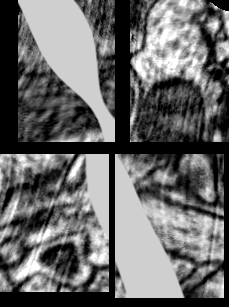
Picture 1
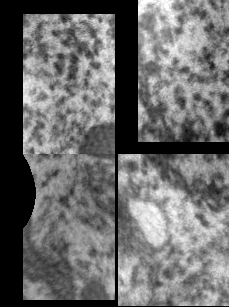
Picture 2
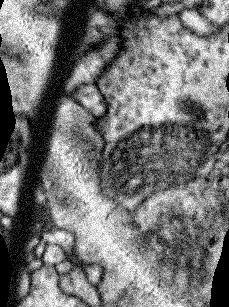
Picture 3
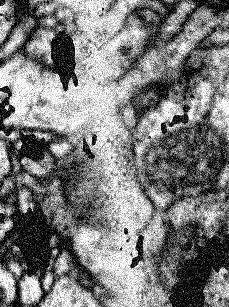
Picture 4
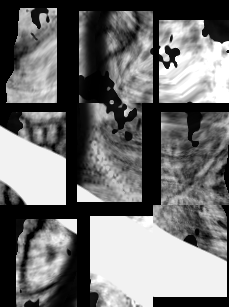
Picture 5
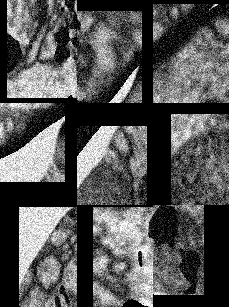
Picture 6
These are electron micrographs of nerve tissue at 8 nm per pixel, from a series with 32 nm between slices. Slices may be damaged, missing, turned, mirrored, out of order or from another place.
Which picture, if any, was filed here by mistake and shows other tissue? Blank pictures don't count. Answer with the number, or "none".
2

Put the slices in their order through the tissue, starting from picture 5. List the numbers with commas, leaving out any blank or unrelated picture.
5, 3, 6, 1, 4

